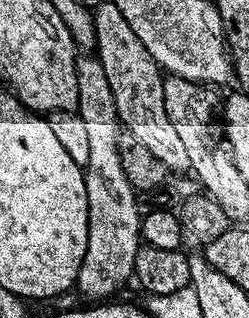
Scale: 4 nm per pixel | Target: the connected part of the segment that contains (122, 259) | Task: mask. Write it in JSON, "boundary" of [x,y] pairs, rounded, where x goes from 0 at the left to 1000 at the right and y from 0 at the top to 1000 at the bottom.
{"boundary":[[[321,176],[305,186],[305,236],[313,355],[329,365],[329,390],[345,390],[345,440],[361,450],[361,503],[333,525],[353,632],[353,764],[305,899],[325,928],[337,921],[369,937],[353,943],[434,943],[510,874],[534,871],[538,818],[570,770],[570,660],[546,651],[550,601],[534,597],[522,566],[506,566],[482,487],[490,393],[422,217],[386,176]]]}

